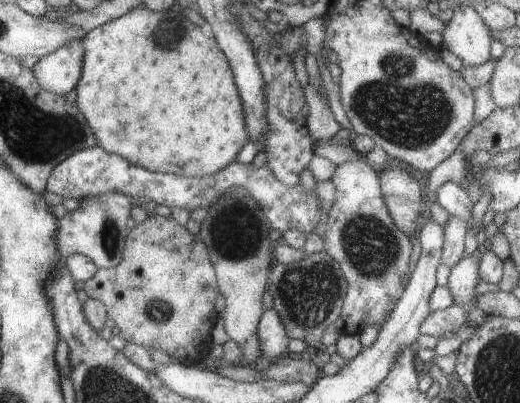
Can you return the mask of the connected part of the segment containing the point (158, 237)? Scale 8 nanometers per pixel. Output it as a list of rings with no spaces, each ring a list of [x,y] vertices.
[[[149,215],[143,223],[132,225],[123,263],[113,269],[100,268],[97,275],[86,283],[86,293],[107,304],[117,331],[127,342],[142,345],[147,350],[166,351],[188,366],[199,365],[211,353],[211,329],[217,321],[215,299],[219,290],[215,264],[201,234],[195,235],[187,225],[181,225],[171,216],[160,215]]]

